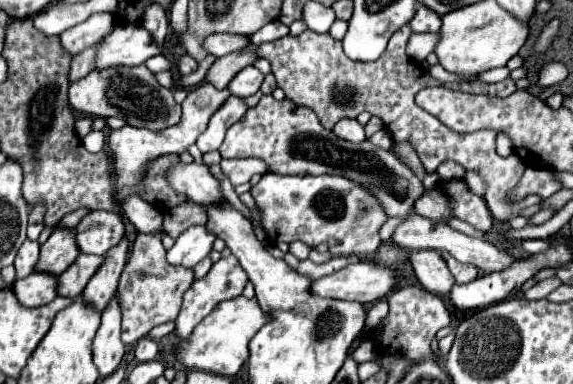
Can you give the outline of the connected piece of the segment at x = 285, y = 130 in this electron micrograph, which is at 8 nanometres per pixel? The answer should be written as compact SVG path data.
M271 94L263 96L257 106L249 108L247 114L227 130L219 152L223 158L261 158L267 162L269 170L277 174L345 176L373 194L387 216L397 218L407 216L413 202L425 192L419 178L409 172L393 150L383 150L371 140L363 140L361 144L341 140L321 126L311 108L297 106L287 98L275 100Z

